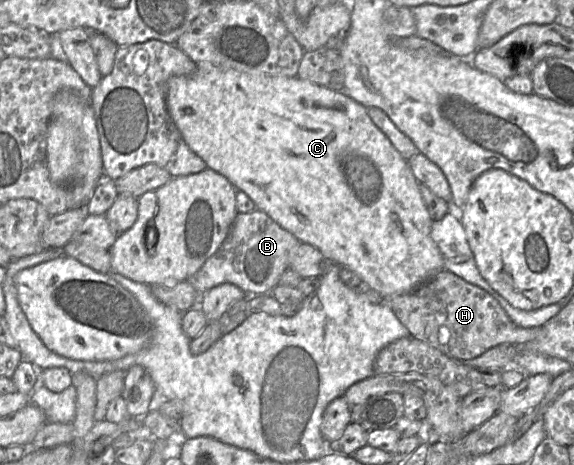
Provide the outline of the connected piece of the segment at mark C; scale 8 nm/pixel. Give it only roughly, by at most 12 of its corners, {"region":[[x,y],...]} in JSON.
{"region":[[200,63],[207,168],[391,298],[438,271],[409,162],[344,91]]}

